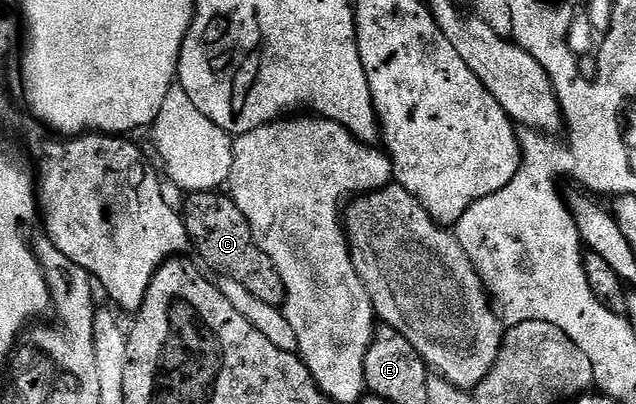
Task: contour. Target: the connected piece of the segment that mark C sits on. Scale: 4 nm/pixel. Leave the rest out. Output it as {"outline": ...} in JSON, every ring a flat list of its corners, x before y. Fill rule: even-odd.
{"outline":[[198,191,187,196,182,206,182,218,193,248,200,250,200,255,217,271,217,276,238,281,249,293,254,293,258,301,266,301,266,305,283,308,284,286,282,277,278,277,278,269,274,269,274,261,258,249,254,237,250,233,248,219,238,209,238,205,227,193,216,191]]}

